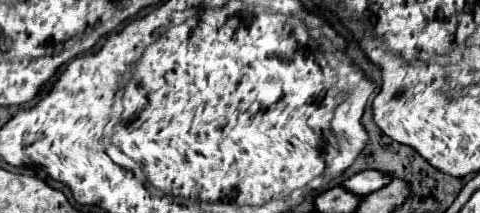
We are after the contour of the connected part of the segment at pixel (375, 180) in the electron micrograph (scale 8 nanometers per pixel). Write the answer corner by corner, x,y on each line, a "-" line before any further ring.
365,170
365,172
359,172
359,174
351,176
349,180
345,180
343,186
349,192
355,192
357,196
367,196
371,192
377,192
377,190
385,188
387,182
391,182
391,180
393,180
391,176
385,176
379,170

